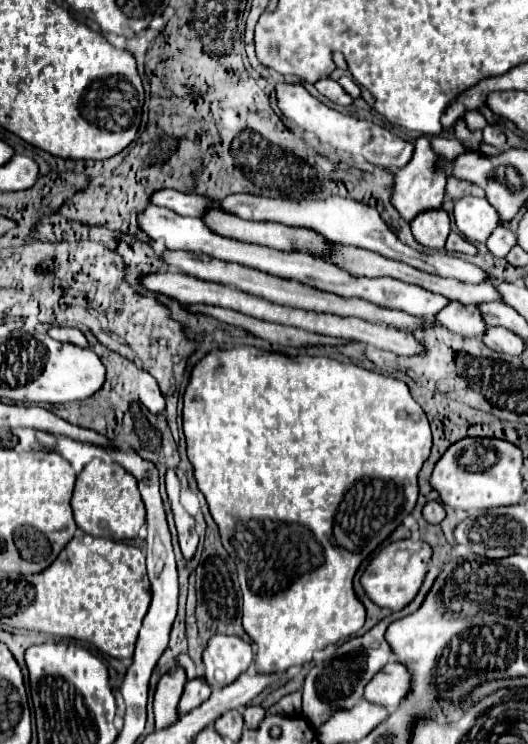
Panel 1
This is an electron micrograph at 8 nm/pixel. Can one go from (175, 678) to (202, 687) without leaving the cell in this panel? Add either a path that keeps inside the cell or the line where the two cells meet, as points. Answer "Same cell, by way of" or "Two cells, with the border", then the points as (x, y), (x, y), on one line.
Two cells, with the border (178, 717), (179, 700), (183, 695), (185, 684), (188, 681)

